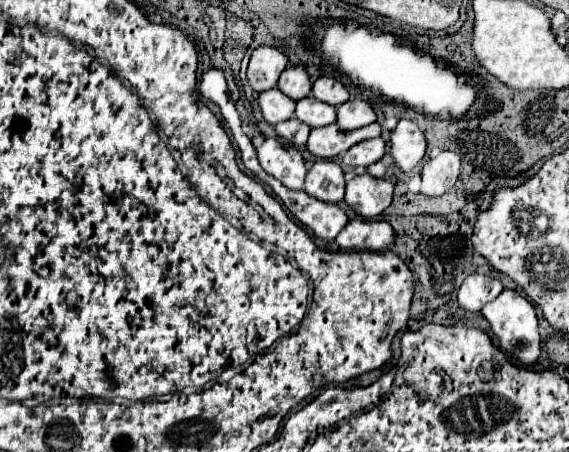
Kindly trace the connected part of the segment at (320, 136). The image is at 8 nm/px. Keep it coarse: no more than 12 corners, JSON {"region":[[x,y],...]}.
{"region":[[378,123],[344,131],[312,129],[306,147],[332,159],[360,141],[380,137]]}

